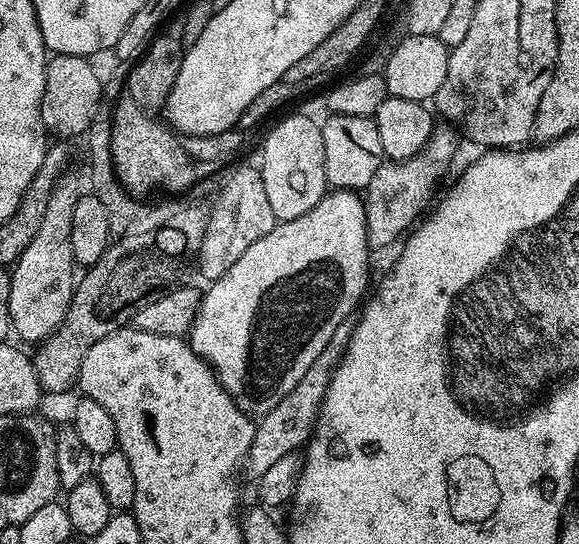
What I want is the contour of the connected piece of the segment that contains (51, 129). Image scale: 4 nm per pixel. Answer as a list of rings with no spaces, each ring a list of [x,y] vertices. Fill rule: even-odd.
[[[52,55],[49,58],[46,65],[46,85],[42,93],[42,125],[53,136],[83,136],[90,121],[94,121],[105,98],[106,87],[102,79],[100,83],[100,75],[92,68],[92,63],[91,58],[83,55]]]

